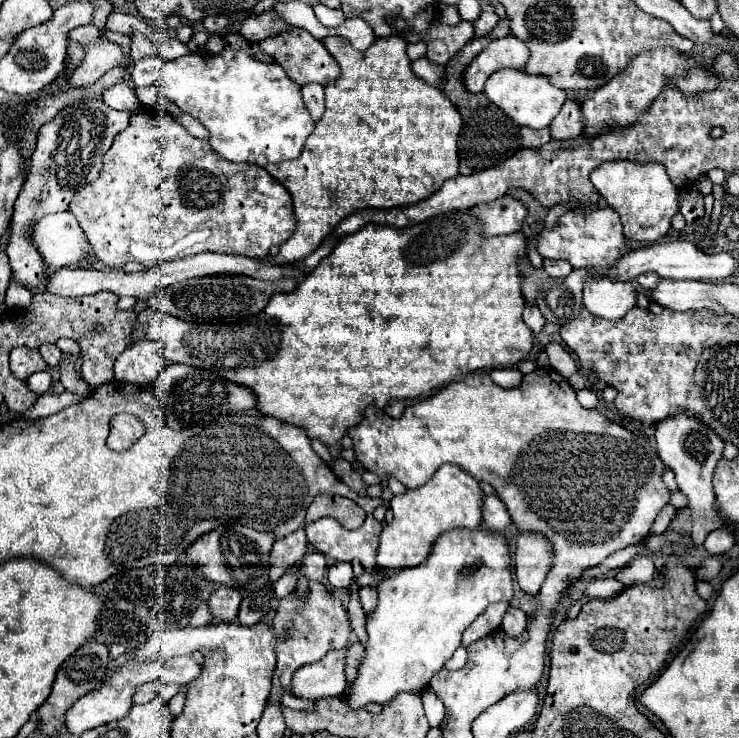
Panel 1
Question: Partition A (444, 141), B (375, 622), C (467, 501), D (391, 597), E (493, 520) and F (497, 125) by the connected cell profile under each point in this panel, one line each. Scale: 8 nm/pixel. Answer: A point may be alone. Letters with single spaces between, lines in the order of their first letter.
A
B D
C
E
F

